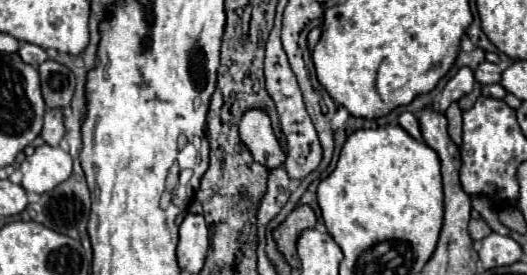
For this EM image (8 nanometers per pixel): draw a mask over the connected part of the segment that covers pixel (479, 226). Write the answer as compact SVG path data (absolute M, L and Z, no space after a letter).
M471 219L469 221L469 235L471 235L471 239L481 241L489 233L491 233L491 227L483 219Z

